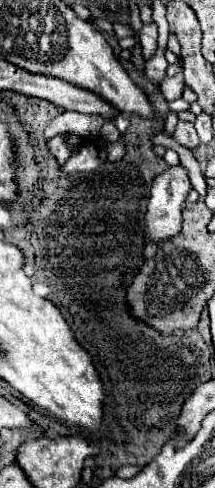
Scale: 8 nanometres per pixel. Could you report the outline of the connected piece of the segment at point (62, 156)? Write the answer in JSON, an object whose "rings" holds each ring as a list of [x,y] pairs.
{"rings":[[[62,135],[52,137],[46,145],[48,145],[48,151],[54,155],[54,159],[56,159],[60,165],[64,165],[64,163],[66,163],[66,159],[70,157],[72,147],[68,147],[68,143],[62,139]]]}

